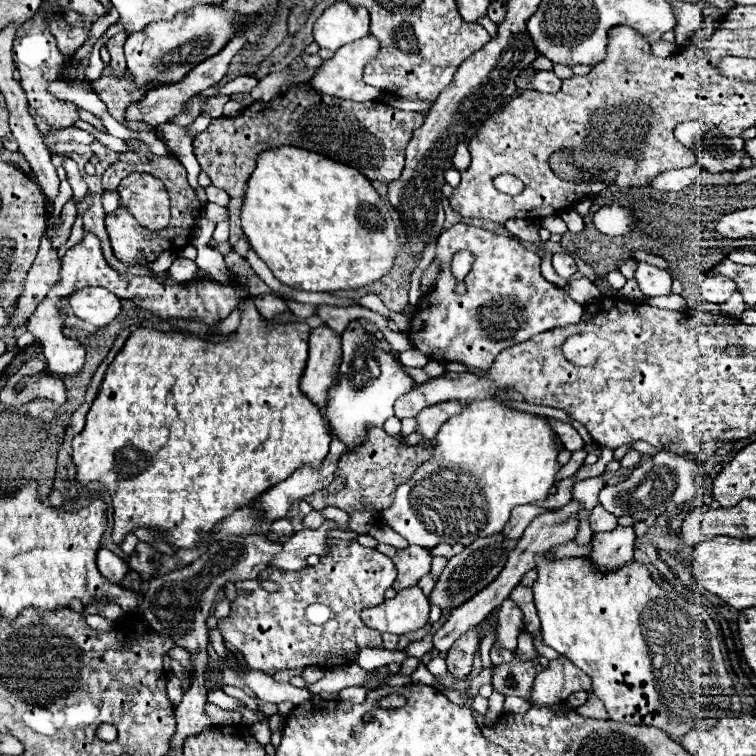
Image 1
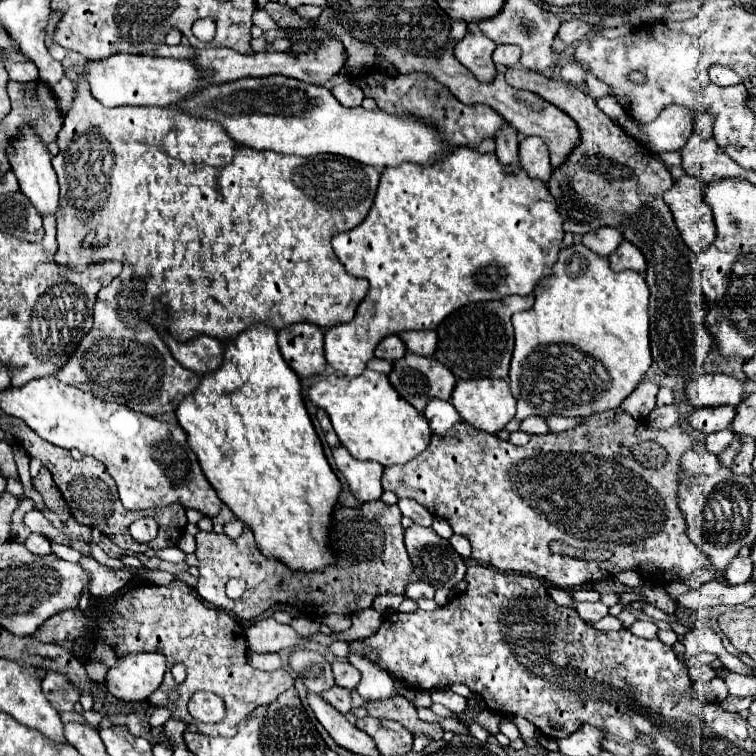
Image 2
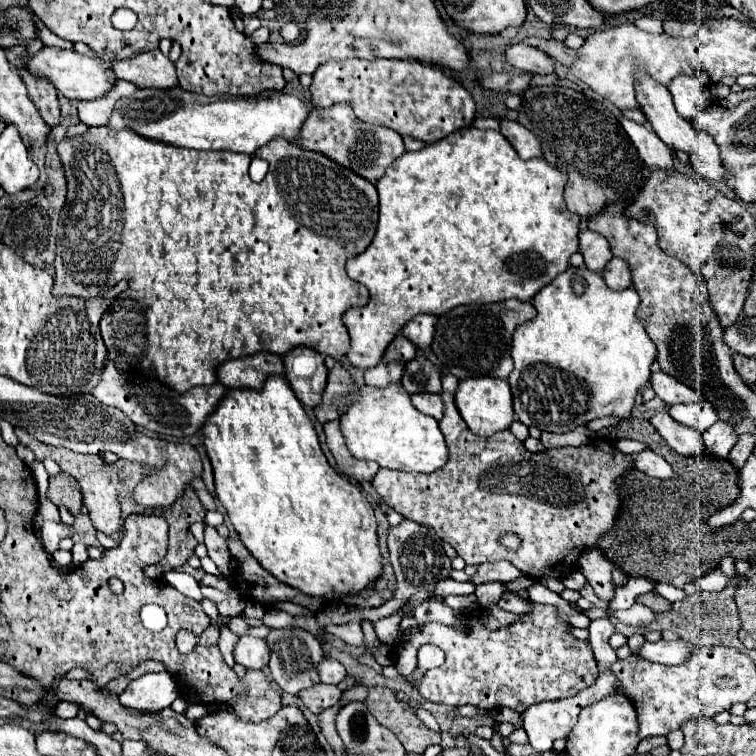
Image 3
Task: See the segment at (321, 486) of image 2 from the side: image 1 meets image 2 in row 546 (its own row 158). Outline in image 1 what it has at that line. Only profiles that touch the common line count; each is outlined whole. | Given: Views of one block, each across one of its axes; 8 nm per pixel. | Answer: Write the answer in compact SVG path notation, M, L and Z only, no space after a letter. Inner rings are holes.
M292 146L258 156L242 206L242 230L272 274L302 292L368 286L394 268L400 250L390 212L364 174Z

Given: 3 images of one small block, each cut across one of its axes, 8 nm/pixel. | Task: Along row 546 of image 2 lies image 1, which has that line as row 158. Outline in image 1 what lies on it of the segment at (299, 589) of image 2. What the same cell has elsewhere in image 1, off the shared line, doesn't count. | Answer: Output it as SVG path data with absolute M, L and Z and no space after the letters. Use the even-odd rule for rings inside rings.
M308 82L272 98L270 102L254 102L244 108L238 118L216 118L194 138L194 154L212 178L216 188L224 188L230 196L244 198L250 174L256 168L258 154L270 148L296 146L340 164L360 170L368 180L384 184L400 178L404 170L404 150L416 128L424 124L418 112L394 110L380 102L348 102L314 92Z

